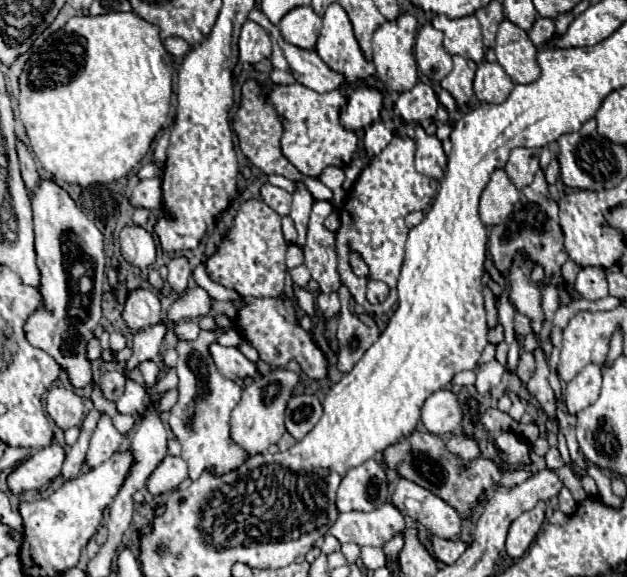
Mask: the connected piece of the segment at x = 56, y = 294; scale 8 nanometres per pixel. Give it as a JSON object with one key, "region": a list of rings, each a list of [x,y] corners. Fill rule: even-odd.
{"region":[[[40,180],[32,196],[38,268],[42,276],[40,294],[44,308],[26,320],[26,338],[32,346],[46,350],[68,372],[70,382],[82,388],[92,382],[86,342],[102,318],[104,282],[104,238],[92,220],[74,204],[70,194],[52,180]]]}

